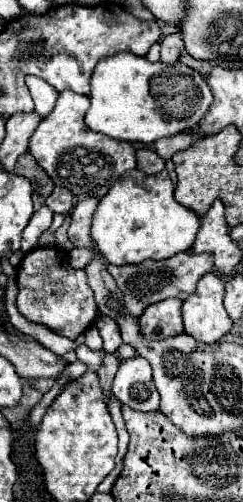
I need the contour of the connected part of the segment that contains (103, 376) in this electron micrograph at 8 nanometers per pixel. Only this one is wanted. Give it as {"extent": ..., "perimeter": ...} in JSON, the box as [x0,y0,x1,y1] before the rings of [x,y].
{"extent":[97,353,118,407],"perimeter":[[[107,353],[105,359],[103,359],[101,369],[97,371],[97,375],[99,375],[99,383],[101,383],[101,389],[103,389],[103,393],[105,393],[105,403],[107,407],[109,405],[109,395],[112,389],[113,380],[118,369],[118,366],[114,364],[113,355]]]}

